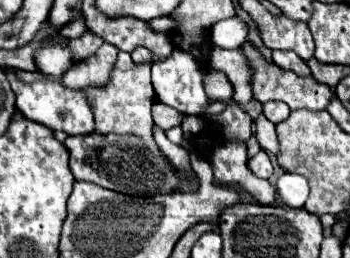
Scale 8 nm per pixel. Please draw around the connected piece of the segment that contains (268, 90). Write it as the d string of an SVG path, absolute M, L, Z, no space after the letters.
M244 42L242 52L248 60L248 66L252 68L252 94L258 102L268 102L268 100L282 100L286 102L292 110L298 108L306 108L306 110L326 110L328 102L332 102L334 92L330 86L324 86L322 82L316 82L312 76L296 76L292 74L292 70L280 70L274 62L266 62L266 58L262 56L262 52L252 44L252 42Z

